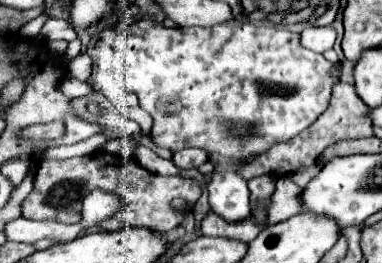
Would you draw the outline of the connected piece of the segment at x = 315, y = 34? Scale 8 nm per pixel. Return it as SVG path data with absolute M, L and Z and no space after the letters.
M332 26L326 28L306 28L300 34L300 42L304 48L314 50L314 52L326 52L334 46L336 40L336 32Z

